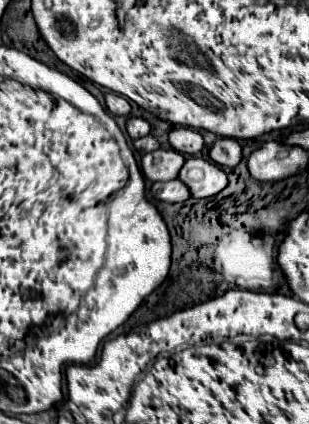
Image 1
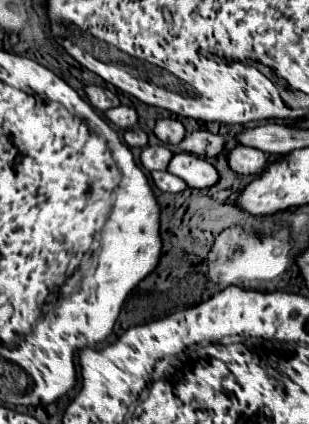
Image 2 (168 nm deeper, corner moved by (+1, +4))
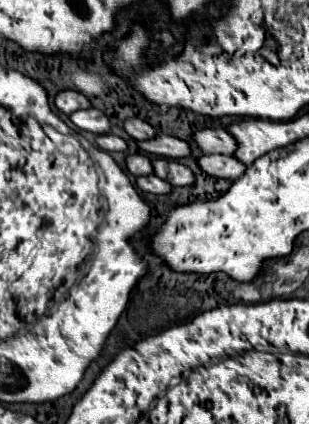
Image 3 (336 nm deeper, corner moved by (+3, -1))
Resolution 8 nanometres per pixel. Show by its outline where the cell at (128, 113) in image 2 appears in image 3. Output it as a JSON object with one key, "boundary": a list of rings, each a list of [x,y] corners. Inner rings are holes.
{"boundary":[[[82,109],[82,111],[76,111],[70,115],[70,121],[84,129],[84,131],[90,131],[90,133],[110,133],[112,129],[112,121],[110,117],[104,113],[104,111],[98,111],[98,109]]]}

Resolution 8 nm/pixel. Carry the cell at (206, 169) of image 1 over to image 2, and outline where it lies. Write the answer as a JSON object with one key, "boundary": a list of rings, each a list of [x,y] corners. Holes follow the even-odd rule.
{"boundary":[[[186,152],[172,156],[168,172],[182,178],[190,188],[210,188],[210,184],[218,182],[218,172],[212,164],[208,164],[204,158]]]}

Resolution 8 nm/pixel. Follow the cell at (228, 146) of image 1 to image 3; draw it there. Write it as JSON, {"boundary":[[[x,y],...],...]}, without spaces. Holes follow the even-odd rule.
{"boundary":[[[160,135],[154,137],[152,141],[140,141],[140,149],[156,155],[156,157],[168,157],[168,159],[180,159],[192,155],[194,145],[190,141],[170,137],[170,135]]]}

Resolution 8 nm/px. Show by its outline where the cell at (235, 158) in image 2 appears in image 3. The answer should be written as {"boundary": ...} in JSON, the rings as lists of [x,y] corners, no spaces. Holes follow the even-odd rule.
{"boundary":[[[202,155],[198,157],[198,163],[208,175],[220,177],[220,179],[234,181],[246,171],[246,165],[232,155]]]}

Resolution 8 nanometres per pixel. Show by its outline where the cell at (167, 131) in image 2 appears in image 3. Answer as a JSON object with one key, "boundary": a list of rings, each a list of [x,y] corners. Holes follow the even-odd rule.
{"boundary":[[[126,119],[124,129],[128,135],[132,135],[138,141],[148,141],[148,139],[154,139],[158,135],[158,129],[154,129],[144,119]]]}

